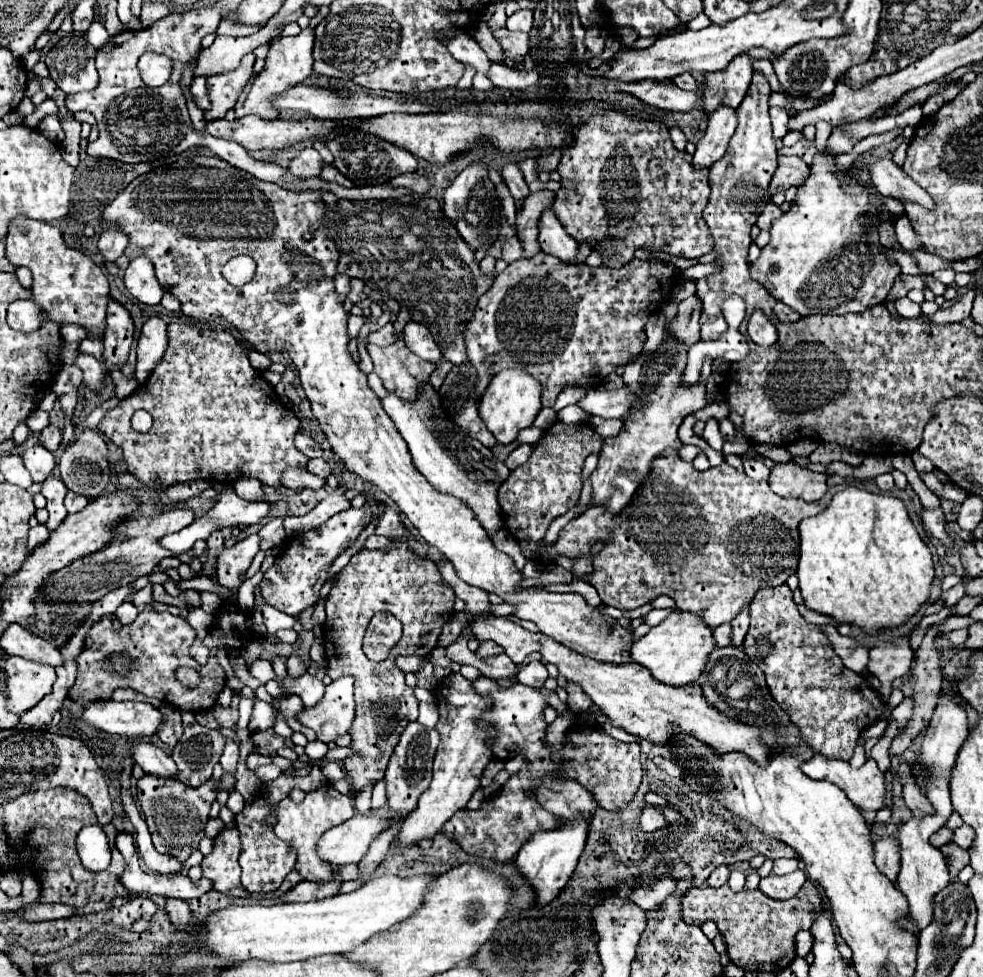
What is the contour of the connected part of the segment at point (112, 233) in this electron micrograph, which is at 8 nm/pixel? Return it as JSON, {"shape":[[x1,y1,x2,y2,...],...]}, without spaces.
{"shape":[[108,227,98,239,98,251,104,257,104,263,114,263,124,253,126,243,128,239,118,231,118,227]]}

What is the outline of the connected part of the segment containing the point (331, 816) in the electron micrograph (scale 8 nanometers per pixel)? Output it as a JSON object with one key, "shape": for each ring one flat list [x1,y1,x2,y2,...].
{"shape":[[324,785,316,791,306,793,306,799,298,805,290,799,282,799,276,805,274,815,278,817,278,823,274,825,274,833,298,851,295,870,300,874,300,877,306,881,326,881,326,879,330,879,332,867,318,859,314,847,316,847,316,843,318,843,318,839,322,837,324,831,328,831,328,829,332,829,332,827,336,827,336,825,340,825,346,819,352,819,356,815,354,805,352,805,352,797,338,793,332,785]]}

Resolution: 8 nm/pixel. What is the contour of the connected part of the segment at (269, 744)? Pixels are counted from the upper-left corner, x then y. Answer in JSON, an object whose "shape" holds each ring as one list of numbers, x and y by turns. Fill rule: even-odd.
{"shape":[[260,731,252,735,252,741,256,747,264,749,266,753,274,753,278,747,294,747,292,739,282,739,274,731]]}

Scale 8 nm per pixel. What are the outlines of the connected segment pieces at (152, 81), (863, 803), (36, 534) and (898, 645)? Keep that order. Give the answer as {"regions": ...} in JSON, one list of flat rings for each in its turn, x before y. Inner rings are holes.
{"regions":[[[144,53,138,61,138,69,140,69,140,75,148,87,158,87,172,73,172,59,166,55]],[[814,751,812,757,808,761,804,761,800,767,810,779,830,781,836,787,840,787,846,793,846,797,854,803,854,807,858,807,862,811,878,811,884,807,884,773,878,769,874,759,868,759,860,769,852,769,842,759,830,759,830,757,824,757,822,753]],[[36,525,36,527,32,527,30,529,30,541,28,541,28,549,32,551,34,547,38,547,38,545,42,545,42,541,46,541,48,539,48,529,44,527,44,525]],[[900,639,896,643,884,643,880,647,870,649,870,661,862,675,874,675,880,679,878,693,887,702,892,691,892,681,906,675,914,661,914,653,908,645,908,639]]]}

